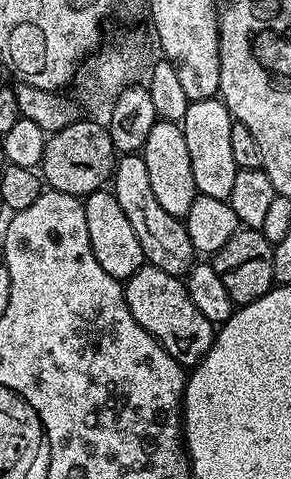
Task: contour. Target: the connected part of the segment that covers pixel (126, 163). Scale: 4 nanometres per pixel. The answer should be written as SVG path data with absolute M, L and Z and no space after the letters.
M123 154L118 157L113 191L117 202L121 202L121 210L125 210L125 218L129 218L129 223L133 225L137 242L141 242L144 261L157 266L157 270L165 270L165 274L186 277L191 265L197 260L195 247L189 242L186 223L180 217L168 214L157 203L157 198L153 198L153 186L149 186L149 170L142 155Z

